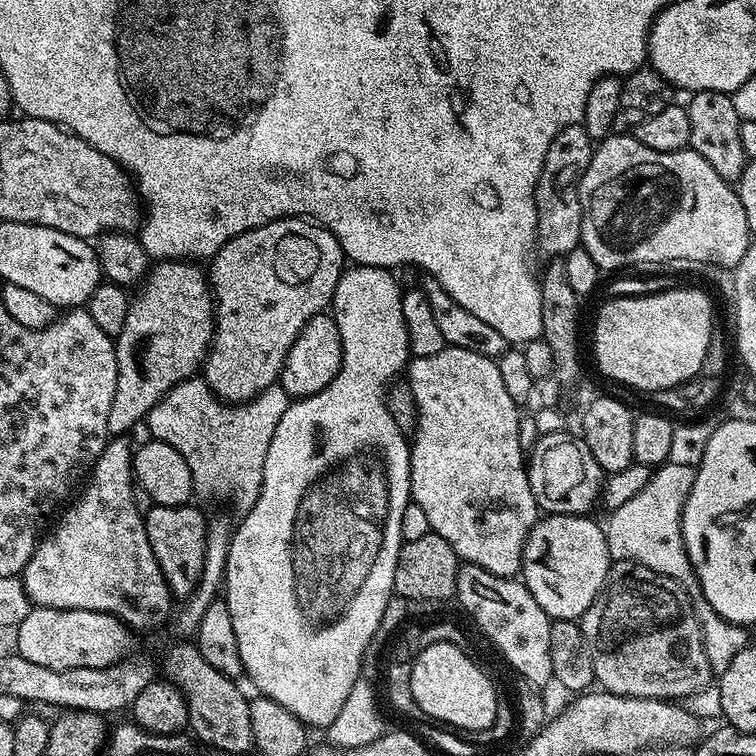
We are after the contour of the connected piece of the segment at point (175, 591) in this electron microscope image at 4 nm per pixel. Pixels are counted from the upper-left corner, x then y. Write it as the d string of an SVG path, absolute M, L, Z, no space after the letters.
M191 503L182 506L155 505L144 516L146 534L158 558L158 566L166 578L173 597L187 598L198 586L202 578L202 566L206 562L206 534L208 520Z

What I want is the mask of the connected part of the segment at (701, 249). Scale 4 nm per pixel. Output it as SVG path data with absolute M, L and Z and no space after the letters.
M613 134L595 145L580 179L580 196L580 243L605 273L631 264L668 264L671 260L693 260L732 270L750 243L748 212L742 210L739 191L691 147L681 152L659 152L642 146L635 135Z

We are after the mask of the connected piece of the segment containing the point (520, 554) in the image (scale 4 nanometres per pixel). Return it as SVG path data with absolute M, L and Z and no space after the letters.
M445 346L425 356L412 356L406 365L406 382L416 403L416 431L410 440L411 503L426 510L430 529L446 538L466 564L482 566L490 574L515 577L524 562L524 543L538 519L534 490L530 490L526 452L519 446L521 409L498 374L496 360Z

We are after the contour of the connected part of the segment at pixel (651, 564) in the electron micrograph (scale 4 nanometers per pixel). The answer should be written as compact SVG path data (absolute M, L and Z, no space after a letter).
M691 463L661 464L653 471L646 486L642 486L642 490L630 498L630 502L622 502L622 506L611 509L609 516L612 517L606 523L609 557L613 561L632 560L666 578L677 580L689 590L695 589L696 574L682 538L682 510L694 486L695 477L696 469Z

